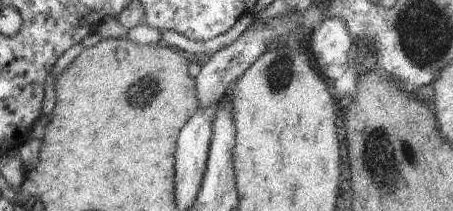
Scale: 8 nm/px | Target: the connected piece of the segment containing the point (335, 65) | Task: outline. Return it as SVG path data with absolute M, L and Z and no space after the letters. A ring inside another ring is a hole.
M340 18L324 19L319 29L310 34L307 46L318 71L329 81L340 79L352 64L348 51L352 47L346 24Z

